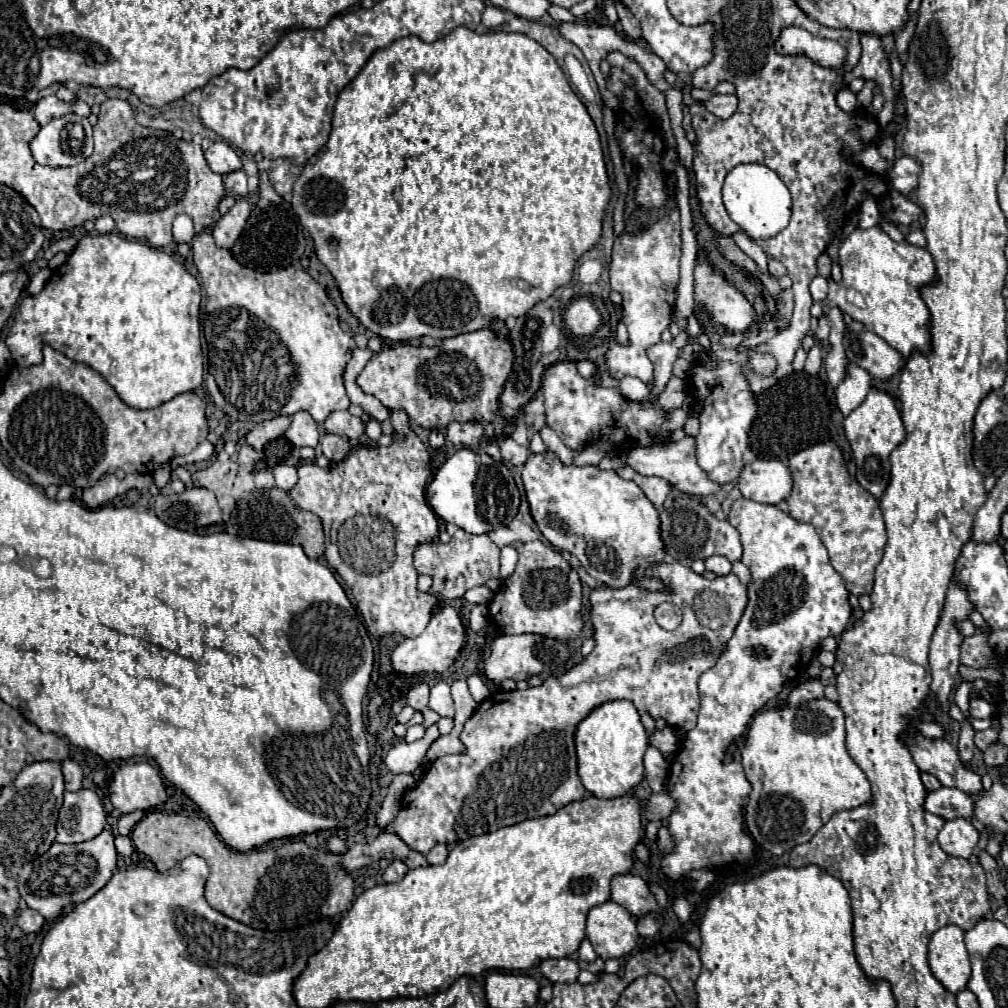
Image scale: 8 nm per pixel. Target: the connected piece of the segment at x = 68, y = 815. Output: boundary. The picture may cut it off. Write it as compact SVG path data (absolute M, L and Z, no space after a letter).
M82 788L80 792L66 792L60 808L60 822L56 826L56 842L78 844L96 838L106 826L106 814L96 792Z

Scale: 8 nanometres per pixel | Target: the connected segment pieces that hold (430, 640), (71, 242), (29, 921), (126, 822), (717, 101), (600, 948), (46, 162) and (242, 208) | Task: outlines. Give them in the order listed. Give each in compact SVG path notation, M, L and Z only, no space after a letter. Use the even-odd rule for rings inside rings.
M444 606L442 610L438 610L430 624L426 626L426 630L416 636L416 638L408 638L404 642L400 642L392 654L390 654L390 660L392 660L392 668L398 672L398 674L420 674L420 672L442 672L444 666L452 666L454 660L458 658L460 654L460 648L464 646L464 640L466 640L466 632L464 632L464 626L458 618L458 612L452 608L452 606Z
M64 236L64 238L60 238L58 242L54 242L52 246L50 246L50 252L44 252L44 259L47 261L51 260L58 252L66 252L66 254L70 254L72 250L74 250L74 246L76 246L76 242L78 242L78 238L76 236Z
M22 908L22 914L18 914L16 924L18 924L26 934L30 934L30 932L40 932L42 926L44 926L44 918L42 918L36 910Z
M140 810L130 812L130 814L124 814L124 816L118 820L118 834L120 834L120 836L128 836L128 834L134 830L134 826L136 826L144 816L146 816L146 814L140 812Z
M712 94L710 100L702 102L706 106L708 112L712 112L714 116L718 118L730 118L734 112L736 112L736 104L738 104L738 98L734 94L726 94L726 96L720 96L720 94Z
M608 900L594 906L586 920L586 938L602 960L622 958L638 944L638 930L632 914Z
M64 114L60 118L54 118L52 122L48 122L46 126L40 128L38 136L30 142L30 150L32 156L38 164L42 166L52 166L52 168L72 168L78 166L80 162L84 162L86 158L92 156L94 152L94 138L92 138L92 126L88 122L88 118L82 118L78 114ZM72 122L80 122L84 126L86 132L86 140L84 140L84 148L78 156L68 156L62 150L62 130L72 124Z
M238 198L236 204L214 224L214 240L218 246L222 248L232 248L236 238L240 236L244 224L246 224L246 218L250 214L250 204L246 198Z

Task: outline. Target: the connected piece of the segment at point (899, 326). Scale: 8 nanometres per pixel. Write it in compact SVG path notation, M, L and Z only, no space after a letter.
M872 226L868 230L854 228L842 240L838 260L842 279L840 282L829 282L827 305L839 307L854 320L862 322L904 358L908 358L914 348L928 352L930 312L918 290L922 284L934 282L936 278L930 252L926 248L912 246L906 240L894 242L880 226Z

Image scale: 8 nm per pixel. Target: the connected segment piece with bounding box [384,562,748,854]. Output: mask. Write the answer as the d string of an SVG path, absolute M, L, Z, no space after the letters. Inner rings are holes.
M660 562L648 568L636 568L634 576L658 578L664 582L664 590L644 590L642 586L632 580L624 588L608 588L596 586L590 592L591 620L594 629L594 650L592 654L582 660L578 666L570 668L560 678L546 678L542 686L528 688L528 690L514 690L514 692L498 692L486 698L474 714L466 720L464 730L460 734L460 742L466 746L462 754L442 756L440 760L432 762L424 776L406 790L402 796L402 806L398 816L384 828L386 832L396 834L404 840L412 850L420 854L428 854L438 842L452 844L460 842L484 832L498 830L502 826L518 824L526 818L536 816L550 816L562 806L582 800L586 790L576 772L576 752L574 752L574 730L576 724L598 704L608 700L630 700L634 702L640 714L650 714L652 718L662 718L672 728L682 728L684 732L696 726L700 696L698 696L698 676L716 664L716 658L722 654L726 642L730 640L744 606L748 602L746 586L734 574L726 574L714 580L708 580L702 574L692 572L690 568L678 562ZM704 588L710 588L722 594L730 608L730 622L720 630L708 630L698 626L698 620L692 612L694 596L700 594ZM662 602L672 602L684 610L684 620L680 628L668 632L662 630L654 620L654 608Z

